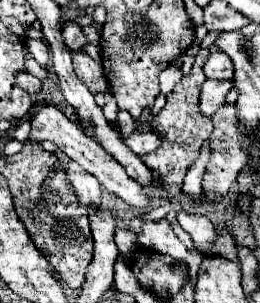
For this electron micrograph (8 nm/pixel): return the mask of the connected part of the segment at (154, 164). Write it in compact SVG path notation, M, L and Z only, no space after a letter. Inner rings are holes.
M199 49L197 57L195 57L195 63L193 63L193 69L189 75L185 75L175 87L173 91L167 95L167 103L165 107L151 119L149 127L153 133L157 133L161 137L161 147L151 151L151 153L145 153L145 155L139 155L139 159L147 165L147 169L153 173L153 181L159 183L167 189L168 194L164 197L172 198L175 196L176 185L173 185L173 181L177 181L177 185L183 181L185 177L185 171L189 169L189 165L199 157L199 151L201 151L201 145L203 141L209 139L209 133L211 133L211 119L209 117L203 117L201 109L199 109L199 93L201 93L201 85L205 83L205 75L203 75L203 65L209 57L209 49Z

